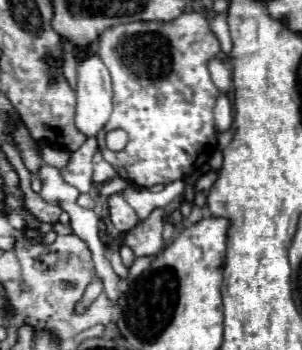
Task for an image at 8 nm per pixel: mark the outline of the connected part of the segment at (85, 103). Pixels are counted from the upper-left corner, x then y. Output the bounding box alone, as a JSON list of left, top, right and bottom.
[75,54,111,136]

